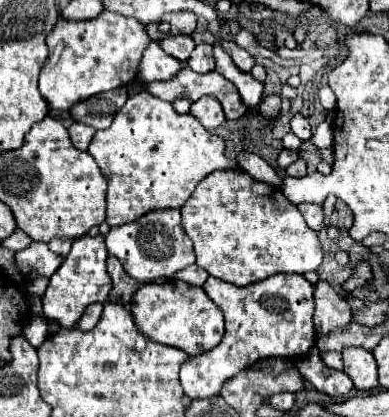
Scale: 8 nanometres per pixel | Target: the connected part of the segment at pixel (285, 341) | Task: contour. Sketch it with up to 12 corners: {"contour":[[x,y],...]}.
{"contour":[[274,275],[250,287],[208,277],[226,333],[190,357],[190,399],[218,397],[258,359],[312,347],[314,285]]}

